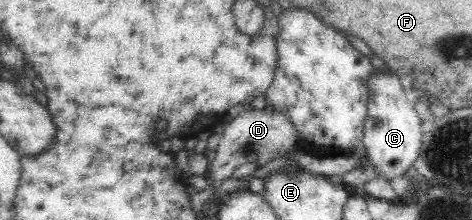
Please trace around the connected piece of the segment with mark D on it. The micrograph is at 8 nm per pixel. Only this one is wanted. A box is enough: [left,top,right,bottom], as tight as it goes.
[207,106,302,185]

